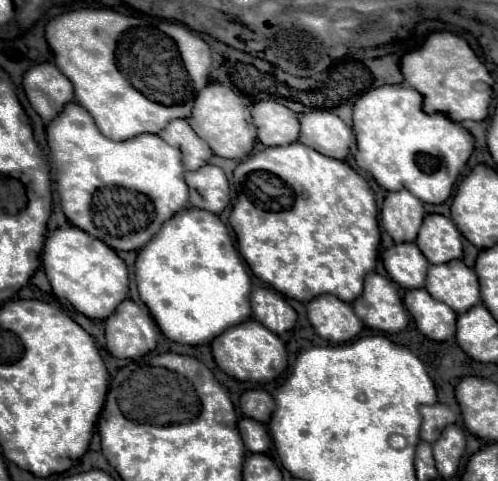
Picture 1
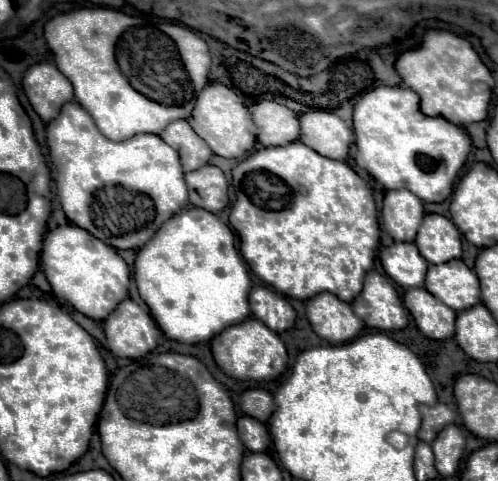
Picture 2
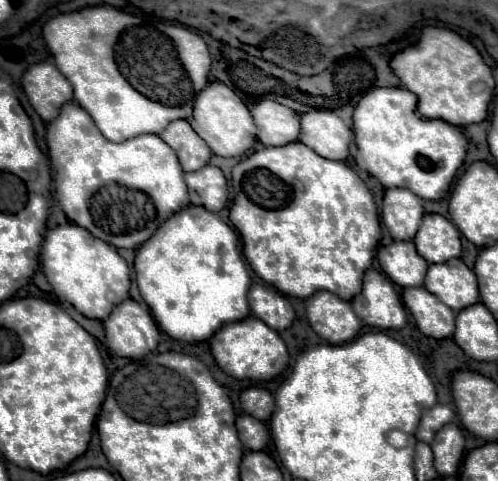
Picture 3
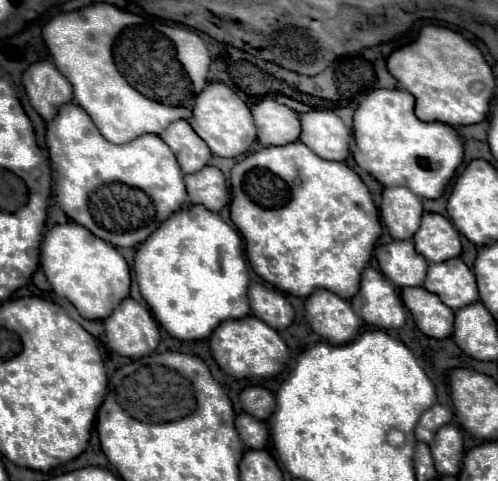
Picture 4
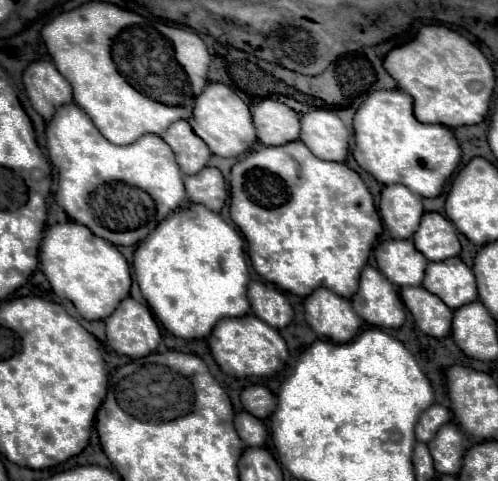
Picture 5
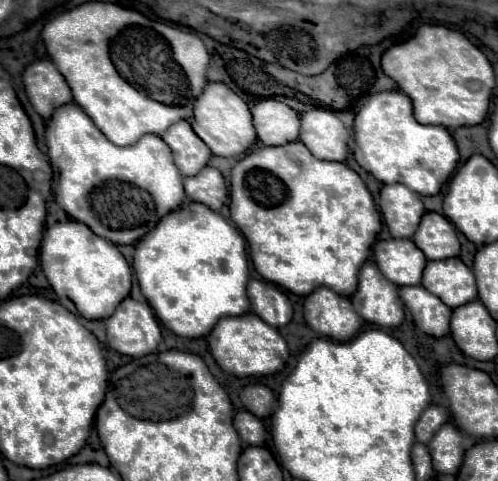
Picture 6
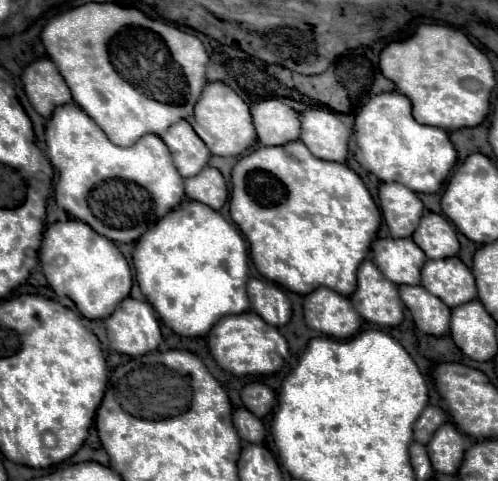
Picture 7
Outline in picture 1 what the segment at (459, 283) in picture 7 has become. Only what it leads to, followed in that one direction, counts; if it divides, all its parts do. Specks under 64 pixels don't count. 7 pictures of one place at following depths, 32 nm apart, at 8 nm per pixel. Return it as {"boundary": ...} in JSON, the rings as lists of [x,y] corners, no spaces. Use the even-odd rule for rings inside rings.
{"boundary":[[[452,260],[448,264],[432,264],[428,268],[426,290],[432,298],[448,304],[456,314],[480,304],[476,272],[470,270],[462,260]]]}

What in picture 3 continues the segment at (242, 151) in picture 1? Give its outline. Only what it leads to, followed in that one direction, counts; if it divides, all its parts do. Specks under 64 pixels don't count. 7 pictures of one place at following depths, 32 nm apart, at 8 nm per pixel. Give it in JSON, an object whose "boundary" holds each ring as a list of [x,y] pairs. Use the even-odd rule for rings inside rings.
{"boundary":[[[210,82],[204,88],[204,92],[200,92],[200,96],[196,96],[193,114],[187,121],[195,132],[206,141],[211,151],[224,158],[244,156],[256,142],[256,126],[252,124],[250,110],[240,100],[240,96],[222,82]]]}

